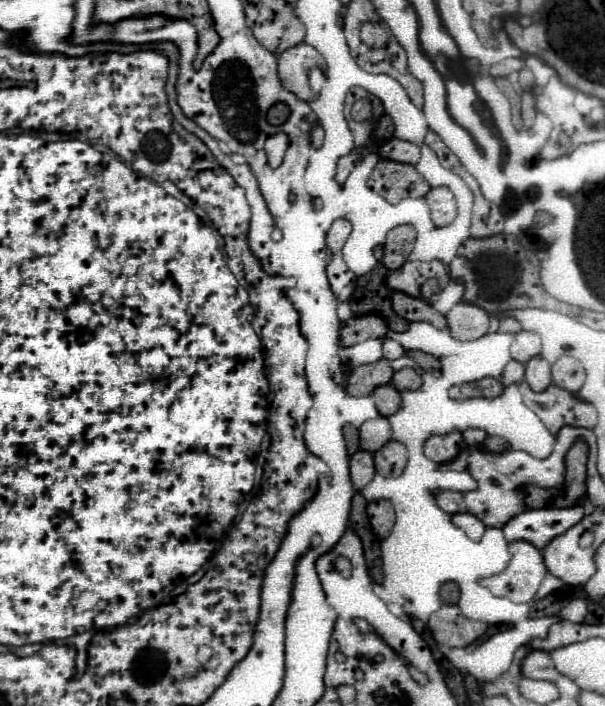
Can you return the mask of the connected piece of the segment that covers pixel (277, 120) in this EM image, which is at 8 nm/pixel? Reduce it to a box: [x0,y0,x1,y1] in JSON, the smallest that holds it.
[267,105,289,125]

